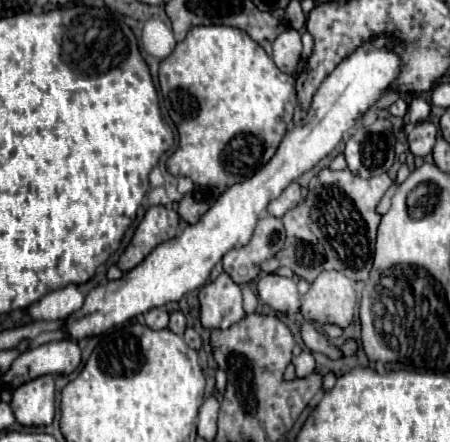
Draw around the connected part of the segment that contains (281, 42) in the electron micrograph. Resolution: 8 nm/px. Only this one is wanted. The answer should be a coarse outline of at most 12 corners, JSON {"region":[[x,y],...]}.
{"region":[[288,28],[272,44],[272,60],[296,74],[302,40]]}

